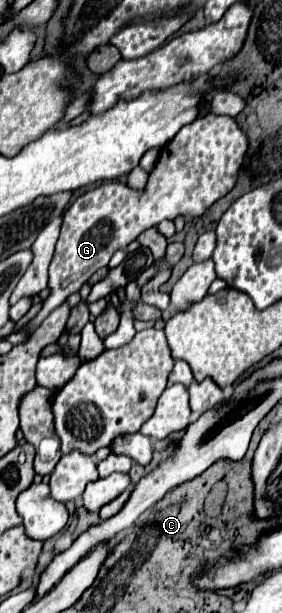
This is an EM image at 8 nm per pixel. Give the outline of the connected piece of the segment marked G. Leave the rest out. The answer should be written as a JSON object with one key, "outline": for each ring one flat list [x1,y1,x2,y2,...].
{"outline":[[201,114,191,124,183,126,175,134,175,138,161,148,157,168,155,168,153,174,149,174,149,182,147,182,145,192,135,192,127,184,121,184,121,182,99,184,99,186,83,192,69,206,69,210,63,216,61,234,59,234,57,248,55,248,55,256,53,256,51,266,49,266,49,288,51,288,51,296,43,302,43,308,39,310,39,314,21,328,21,332,33,332,57,306,61,306,65,302,65,298,69,294,79,292,79,288,91,278,93,272,97,272,99,268,107,266,109,260,111,260,111,256,119,248,127,248,127,244,133,242,149,226,157,226,165,218,173,220,179,214,191,216,191,218,201,216,215,200,223,198,235,186,239,168,243,164,245,150,247,150,247,136,241,132,241,128,237,126,237,122,231,116]]}

